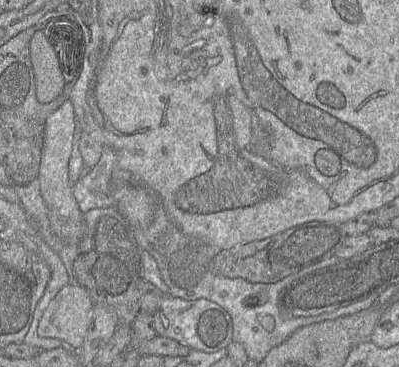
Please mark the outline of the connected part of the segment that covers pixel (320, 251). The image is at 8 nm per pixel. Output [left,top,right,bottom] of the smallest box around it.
[212,212,375,283]

